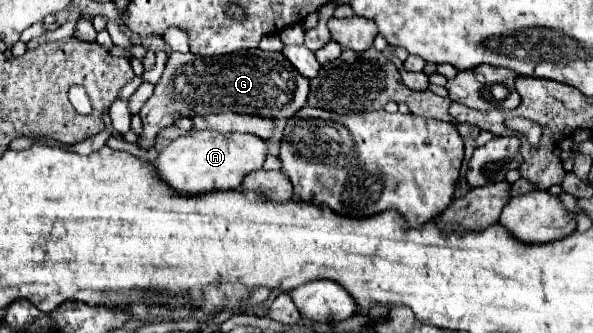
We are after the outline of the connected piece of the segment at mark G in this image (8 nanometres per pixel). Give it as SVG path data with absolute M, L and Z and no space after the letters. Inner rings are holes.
M248 49L244 53L222 57L170 53L166 69L156 83L154 95L140 109L144 131L138 145L142 149L150 149L158 131L170 127L178 117L234 111L268 119L288 119L306 105L308 89L310 81L296 73L296 67L282 53L266 53L262 49Z

